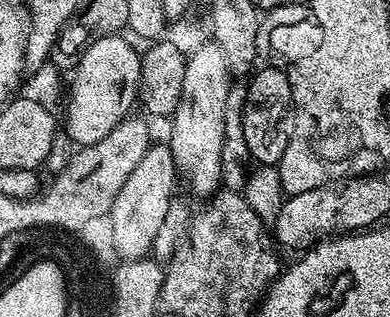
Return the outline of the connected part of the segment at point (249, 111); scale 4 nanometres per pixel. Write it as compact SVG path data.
M267 64L264 67L264 70L256 69L250 75L252 78L247 86L247 98L242 99L244 134L250 157L258 165L278 167L281 156L285 156L289 137L287 125L293 114L291 79L288 71L278 65Z

